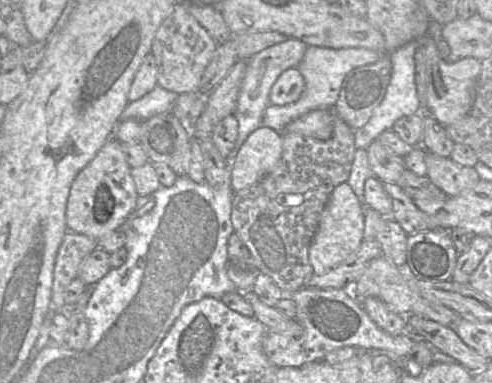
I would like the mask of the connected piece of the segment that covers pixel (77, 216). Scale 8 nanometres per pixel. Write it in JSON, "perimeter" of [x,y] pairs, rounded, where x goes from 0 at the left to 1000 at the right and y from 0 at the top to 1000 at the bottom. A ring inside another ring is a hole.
{"perimeter":[[[228,345],[193,410],[146,475],[134,538],[136,603],[201,629],[250,587],[274,546],[280,514],[266,436],[252,410],[246,373]]]}

